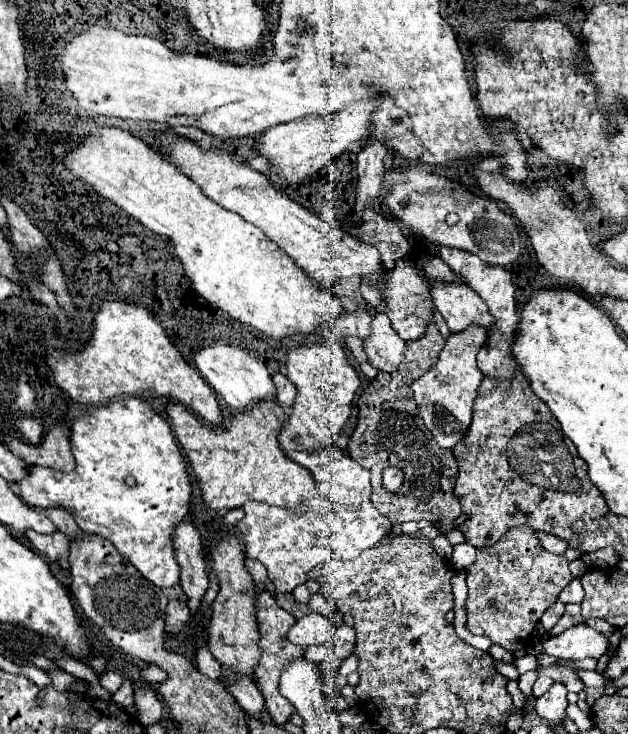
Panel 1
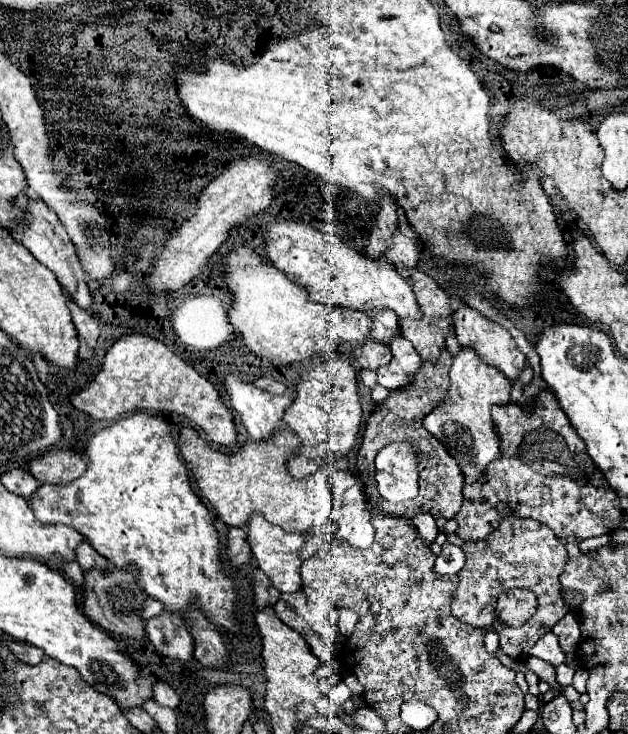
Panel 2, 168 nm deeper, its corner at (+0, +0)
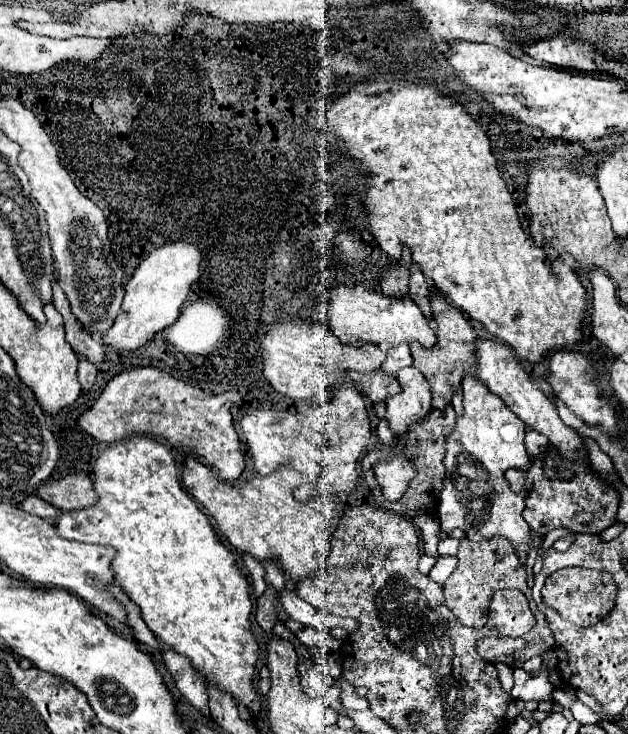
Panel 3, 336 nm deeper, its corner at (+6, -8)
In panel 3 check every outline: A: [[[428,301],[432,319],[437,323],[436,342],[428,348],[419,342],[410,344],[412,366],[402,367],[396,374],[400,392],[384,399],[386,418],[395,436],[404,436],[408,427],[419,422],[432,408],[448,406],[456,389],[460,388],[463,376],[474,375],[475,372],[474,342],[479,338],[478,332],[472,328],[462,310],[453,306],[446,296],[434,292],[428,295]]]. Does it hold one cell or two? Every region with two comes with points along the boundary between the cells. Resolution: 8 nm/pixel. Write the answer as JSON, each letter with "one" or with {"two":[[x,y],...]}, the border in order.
{"A":{"two":[[412,366],[422,374],[429,386],[432,407]]}}

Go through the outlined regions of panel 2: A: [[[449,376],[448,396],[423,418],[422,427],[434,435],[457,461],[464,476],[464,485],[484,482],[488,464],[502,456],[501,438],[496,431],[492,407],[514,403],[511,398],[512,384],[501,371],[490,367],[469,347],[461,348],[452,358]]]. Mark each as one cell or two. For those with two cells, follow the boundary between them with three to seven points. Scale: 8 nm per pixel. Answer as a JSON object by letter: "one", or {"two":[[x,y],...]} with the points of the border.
{"A":"one"}

